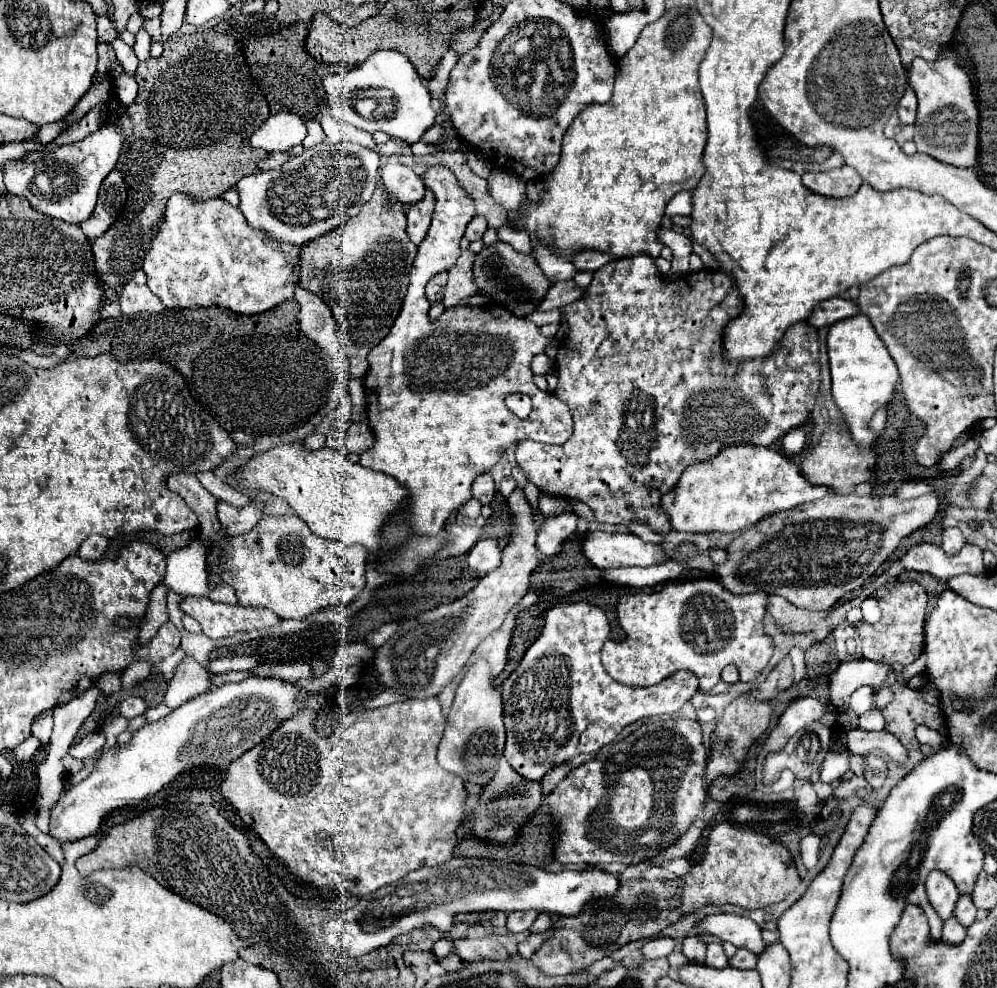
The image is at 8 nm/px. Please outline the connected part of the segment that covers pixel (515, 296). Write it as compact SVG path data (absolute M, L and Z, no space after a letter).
M506 242L486 246L480 254L476 254L474 278L476 278L476 286L480 292L492 294L496 302L500 302L506 310L518 316L528 316L546 298L552 286L552 282L544 276L534 256L526 256L520 252L516 254L516 250Z

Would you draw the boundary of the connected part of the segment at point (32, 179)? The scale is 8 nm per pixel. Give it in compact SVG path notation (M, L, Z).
M108 120L84 140L58 146L46 158L34 164L8 160L2 168L6 190L28 198L30 206L42 210L50 218L58 218L68 224L80 224L94 212L100 184L116 166L124 138L126 134L116 126L116 122Z

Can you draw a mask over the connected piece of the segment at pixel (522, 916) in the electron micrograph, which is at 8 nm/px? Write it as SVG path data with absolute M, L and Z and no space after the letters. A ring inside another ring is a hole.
M526 910L526 912L510 912L508 914L508 930L512 934L518 934L518 932L528 932L536 920L538 912L536 910Z

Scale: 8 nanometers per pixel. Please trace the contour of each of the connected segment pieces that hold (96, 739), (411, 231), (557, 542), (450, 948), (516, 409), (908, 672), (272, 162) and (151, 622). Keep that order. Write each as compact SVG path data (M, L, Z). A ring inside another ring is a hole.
M94 732L94 734L88 734L84 736L80 742L72 744L72 748L68 750L68 754L72 758L78 758L78 760L84 760L88 756L92 756L98 748L102 748L106 744L106 738L102 732Z
M428 190L426 196L422 198L422 202L418 202L418 206L412 206L406 214L408 218L408 238L418 246L430 228L430 220L432 220L432 212L434 212L434 194Z
M574 512L546 518L536 540L538 552L546 558L560 554L562 542L566 542L576 532L576 522L578 522L578 516Z
M438 940L436 944L434 944L434 950L432 950L438 958L444 958L444 956L450 956L450 954L454 954L456 952L456 948L454 948L454 944L450 942L450 940Z
M510 394L506 396L506 406L518 416L518 418L526 418L532 404L530 404L530 398L524 396L524 394Z
M924 654L914 662L914 664L908 664L908 666L904 666L902 668L902 672L900 672L900 676L902 676L902 680L910 680L912 676L916 676L916 674L922 674L924 672L924 668L926 668L926 662L924 662L926 658L924 658Z
M278 152L278 154L268 154L268 158L266 160L260 160L258 162L258 168L260 170L274 170L274 168L280 168L286 160L288 160L290 156L286 154L286 152Z
M158 584L150 596L150 604L148 604L148 612L146 612L146 618L144 618L144 626L140 626L140 632L138 632L138 642L140 644L146 644L150 642L156 634L158 634L158 628L168 622L168 612L166 612L166 592L168 588Z

